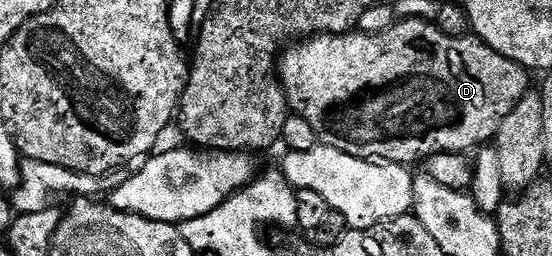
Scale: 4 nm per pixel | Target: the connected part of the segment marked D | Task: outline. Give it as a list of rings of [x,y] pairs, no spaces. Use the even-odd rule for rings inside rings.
[[[423,17],[400,18],[388,31],[381,33],[366,34],[366,32],[356,29],[347,32],[346,35],[307,37],[294,45],[288,46],[282,52],[281,82],[283,92],[287,95],[287,106],[294,114],[305,117],[305,121],[309,121],[309,125],[313,125],[322,146],[332,147],[341,153],[349,153],[358,159],[412,165],[411,163],[422,164],[429,156],[446,151],[474,152],[476,149],[490,144],[499,134],[505,117],[509,117],[509,113],[513,113],[517,101],[521,101],[521,97],[525,97],[527,92],[532,90],[533,83],[530,79],[532,76],[529,74],[528,68],[522,67],[517,61],[513,61],[501,53],[497,53],[497,49],[493,49],[485,40],[476,37],[474,34],[465,37],[451,37],[441,33],[441,29],[436,27],[434,22],[427,20],[426,23],[424,19]]]

